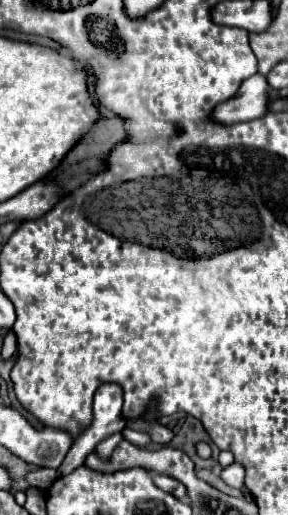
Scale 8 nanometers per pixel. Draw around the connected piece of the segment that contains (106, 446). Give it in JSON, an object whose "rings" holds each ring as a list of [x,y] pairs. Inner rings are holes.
{"rings":[[[115,433],[99,442],[99,444],[95,446],[95,450],[93,450],[93,452],[95,452],[99,458],[103,458],[103,460],[109,460],[109,456],[111,456],[113,450],[117,446],[117,443],[120,443],[122,440],[122,435],[120,433]]]}

